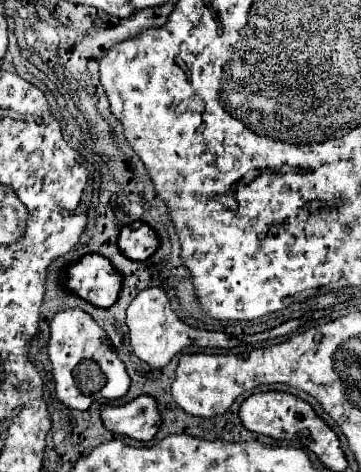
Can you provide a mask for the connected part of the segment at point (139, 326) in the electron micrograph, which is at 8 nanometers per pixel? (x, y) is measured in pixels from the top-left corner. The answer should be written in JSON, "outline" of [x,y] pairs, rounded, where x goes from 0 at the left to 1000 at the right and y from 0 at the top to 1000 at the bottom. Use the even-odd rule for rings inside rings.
{"outline":[[[418,608],[385,621],[385,629],[368,633],[368,642],[352,650],[352,693],[357,693],[357,718],[363,718],[363,735],[368,748],[413,769],[418,778],[457,778],[485,748],[496,748],[501,739],[524,735],[524,731],[551,731],[551,735],[651,735],[657,718],[634,718],[640,710],[623,706],[596,706],[596,701],[557,701],[540,697],[518,684],[507,684],[479,646],[474,646],[474,629],[463,625],[457,612],[446,608]]]}

